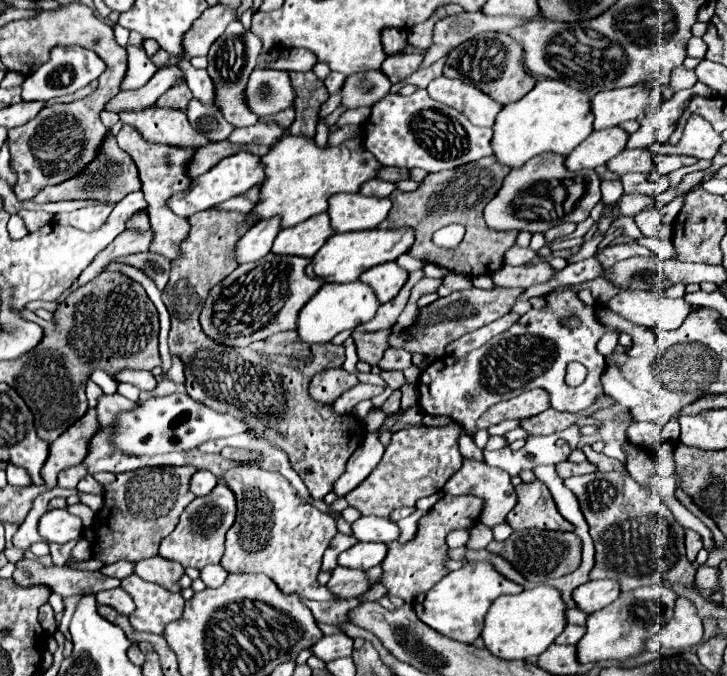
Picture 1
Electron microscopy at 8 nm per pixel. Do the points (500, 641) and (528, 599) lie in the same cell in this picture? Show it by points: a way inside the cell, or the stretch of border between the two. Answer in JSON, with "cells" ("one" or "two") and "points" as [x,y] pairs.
{"cells":"one","points":[[509,621]]}

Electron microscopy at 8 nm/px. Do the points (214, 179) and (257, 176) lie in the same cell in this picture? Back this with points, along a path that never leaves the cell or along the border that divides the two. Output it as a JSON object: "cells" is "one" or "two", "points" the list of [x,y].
{"cells":"one","points":[[234,177]]}

